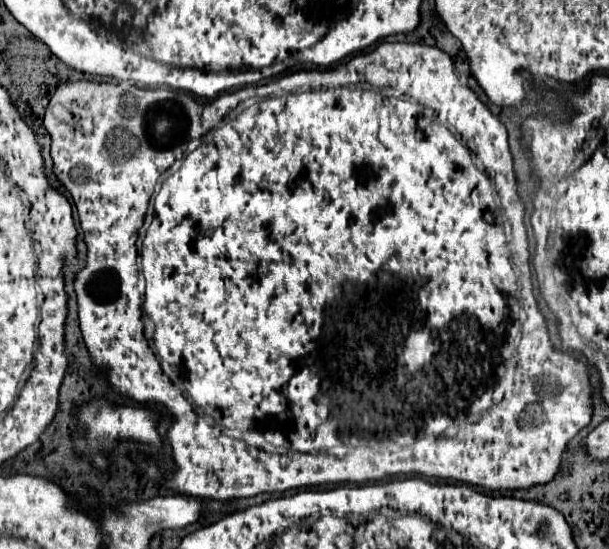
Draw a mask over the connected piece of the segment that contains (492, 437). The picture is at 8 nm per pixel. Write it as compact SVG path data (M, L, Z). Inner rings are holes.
M382 42L382 44L378 44L378 46L376 46L376 48L374 48L374 50L372 50L372 52L366 52L366 54L360 54L360 56L354 56L354 58L352 58L352 60L348 60L348 62L344 62L344 64L340 64L340 66L338 66L338 68L334 68L334 70L330 70L330 72L312 72L312 74L310 74L310 72L306 72L306 76L302 76L302 72L298 72L298 74L300 74L300 76L296 76L296 74L294 74L294 78L290 78L290 76L286 76L286 78L288 78L288 82L284 82L284 84L280 84L280 90L282 90L282 88L286 88L286 86L288 86L288 88L296 88L296 90L306 90L306 92L292 92L292 94L286 94L286 96L280 96L280 98L272 98L272 100L266 100L266 102L260 102L260 104L252 104L252 106L250 106L250 108L246 108L246 110L244 110L244 112L240 112L240 114L238 114L238 116L236 116L236 118L230 118L230 120L226 120L226 122L224 122L224 126L222 126L222 128L218 128L218 130L214 130L214 136L212 136L212 140L210 140L210 142L208 142L208 144L202 144L202 146L200 146L200 148L196 148L196 150L194 150L194 152L192 152L192 154L188 154L188 156L186 156L186 160L184 160L184 162L182 162L182 166L180 166L180 170L178 170L178 172L176 172L176 174L172 174L172 176L170 176L170 178L168 178L168 180L166 180L166 182L164 182L164 184L162 184L162 190L160 190L160 192L158 192L158 196L156 196L156 200L154 200L154 210L156 210L156 212L154 212L154 220L152 220L152 224L150 224L150 228L148 228L148 234L146 234L146 240L144 240L144 246L142 246L142 248L144 248L144 250L142 250L142 274L144 274L144 278L146 278L146 290L145 290L145 293L144 293L144 296L143 296L143 304L142 304L142 298L140 298L140 292L138 292L138 268L136 268L136 258L138 258L138 248L136 248L136 242L138 242L138 236L140 236L140 226L142 226L142 222L144 222L144 216L146 216L146 210L148 210L148 202L150 202L150 196L152 196L152 192L154 192L154 186L156 186L156 180L158 180L158 178L160 178L160 174L162 174L162 172L164 172L164 170L168 170L168 168L170 168L170 166L172 166L172 164L174 164L174 162L176 162L176 160L180 160L180 158L182 158L182 156L184 156L184 152L186 152L186 140L184 140L184 138L182 138L182 136L186 136L186 134L188 134L188 132L190 132L190 128L192 128L192 124L198 124L198 138L200 138L200 136L204 136L204 130L206 130L206 128L208 128L208 132L210 132L210 130L212 130L212 126L216 126L216 122L218 122L218 120L220 120L220 118L222 118L222 116L226 116L226 114L228 114L228 108L234 108L234 106L236 106L236 104L240 104L240 102L244 102L244 100L248 100L248 98L254 98L254 96L252 96L252 92L240 92L240 90L238 90L238 92L234 92L234 94L226 94L226 96L220 96L220 98L218 98L218 100L216 100L216 102L212 102L212 104L208 104L208 106L202 106L202 104L198 104L198 106L200 106L200 110L198 110L198 108L196 108L196 106L194 106L194 104L196 104L196 102L194 102L194 98L192 98L192 96L190 96L190 94L186 94L186 92L176 92L176 90L140 90L140 88L136 88L136 86L128 86L128 84L98 84L98 82L70 82L70 84L60 84L60 86L58 86L58 90L56 90L56 92L54 92L54 96L52 96L52 98L50 98L50 104L48 104L48 108L46 108L46 116L44 116L44 128L46 128L46 130L48 130L48 134L50 134L50 140L52 140L52 144L50 144L50 156L52 156L52 164L54 164L54 168L52 168L52 172L54 172L54 176L56 176L56 178L58 178L58 182L60 182L60 190L62 190L62 192L64 192L64 194L66 194L66 196L72 196L72 200L74 200L74 204L76 204L76 210L78 210L78 220L80 220L80 228L82 228L82 234L84 234L84 244L86 244L86 250L88 250L88 252L86 252L86 266L84 266L84 268L80 268L80 270L78 270L78 274L76 274L76 280L74 280L74 286L76 286L76 296L78 296L78 294L80 294L80 296L78 296L78 314L80 314L80 330L82 330L82 336L84 336L84 343L85 343L85 345L86 345L86 347L87 347L87 349L88 349L88 352L90 352L90 356L92 356L92 360L94 360L94 364L98 364L98 366L106 366L106 368L108 368L108 378L110 378L110 382L112 382L112 386L114 386L114 390L116 390L116 392L118 392L118 394L124 394L124 396L128 396L128 398L132 398L132 400L136 400L136 402L142 402L142 404L152 404L152 402L160 402L160 404L164 404L164 406L166 406L166 408L170 408L170 412L172 412L172 414L174 414L174 424L172 424L172 426L170 426L170 432L168 432L168 440L170 440L170 446L172 446L172 454L174 454L174 460L176 460L176 464L178 464L178 470L176 470L176 474L174 474L174 478L172 478L172 480L170 480L170 482L168 482L168 486L170 486L170 488L174 488L174 490L176 490L176 492L180 492L180 494L186 494L186 496L194 496L194 498L212 498L212 500L230 500L230 498L250 498L250 496L256 496L256 494L264 494L264 492L284 492L284 490L290 490L290 488L306 488L306 487L314 487L314 486L327 486L327 485L329 485L329 484L338 484L338 483L343 483L343 482L349 482L349 483L356 483L356 484L362 484L362 483L366 483L366 482L369 482L369 481L370 481L370 480L371 480L371 481L378 481L378 480L382 480L382 478L384 478L384 476L394 476L394 474L402 474L402 475L408 475L408 474L418 474L418 475L421 475L421 476L426 476L426 477L428 477L428 478L433 478L433 477L434 477L434 478L435 478L435 479L444 479L444 480L450 480L450 478L454 478L454 480L462 480L462 482L470 482L470 484L476 484L476 486L484 486L484 488L492 488L492 490L502 490L502 488L506 488L506 490L520 490L520 488L530 488L530 486L536 486L536 484L546 484L546 482L550 482L550 480L552 480L552 478L554 478L554 474L556 474L556 472L558 472L558 468L560 468L560 460L562 460L562 452L564 452L564 448L566 448L566 444L568 444L568 440L572 440L572 438L574 438L574 436L576 436L576 434L578 434L578 432L580 432L580 430L582 430L582 428L586 428L586 426L588 426L588 424L590 424L590 416L592 416L592 388L590 388L590 382L588 382L588 372L586 372L586 366L588 366L588 362L586 362L586 360L584 360L584 358L576 358L576 356L572 356L572 354L570 354L570 352L562 352L562 350L556 350L556 348L554 348L554 346L552 346L552 342L550 342L550 338L548 338L548 330L546 330L546 322L544 322L544 316L542 316L542 312L540 312L540 308L538 308L538 304L536 304L536 300L534 300L534 294L532 294L532 284L530 284L530 264L528 264L528 258L530 258L530 252L528 252L528 234L526 234L526 226L524 226L524 204L522 204L522 200L520 200L520 196L518 196L518 188L516 188L516 178L514 178L514 166L512 166L512 156L510 156L510 148L508 148L508 134L506 134L506 126L504 126L504 124L502 124L502 122L500 122L500 120L498 120L498 118L496 118L496 116L494 116L494 114L492 114L492 112L490 112L490 110L488 110L488 108L486 108L486 106L484 106L484 110L482 110L482 102L480 102L480 100L478 100L478 96L476 96L476 94L474 94L474 92L472 92L472 90L470 90L470 88L466 88L466 86L462 86L462 84L460 84L460 80L458 80L458 76L456 76L456 74L454 74L454 62L452 62L452 58L450 58L450 56L448 56L448 54L446 54L446 52L444 52L444 50L440 50L440 48L432 48L432 46L424 46L424 44L420 44L420 43L416 43L416 42L414 42L414 43L410 43L410 42L395 42L395 43L391 43L391 42ZM310 78L314 78L314 80L324 80L324 82L326 82L326 80L328 80L328 78L330 78L330 84L328 84L328 86L326 86L326 84L324 84L324 82L322 82L322 84L314 84L314 86L312 86L312 80L310 80ZM360 86L370 86L370 88L390 88L390 90L392 90L392 92L390 92L390 94L388 94L388 92L382 92L382 90L380 90L380 92L374 92L374 90L362 90L362 88L360 88ZM154 112L166 112L166 116L168 116L168 118L170 118L170 122L172 122L172 128L170 128L170 132L166 132L166 140L162 140L162 138L164 138L164 136L162 136L162 134L158 134L158 136L156 136L156 130L154 130L154 128L152 128L152 120L154 120ZM184 112L200 112L200 122L198 122L198 120L196 120L196 122L194 122L194 118L190 118L190 114L184 114ZM136 116L142 116L142 118L144 118L144 122L130 122L130 120L132 120L132 118L136 118ZM144 312L146 312L146 316L150 316L150 318L152 318L152 320L154 320L154 324L156 324L156 332L154 332L154 344L156 344L156 348L158 348L158 352L160 352L160 358L162 358L162 360L166 360L166 362L170 362L170 366L178 366L178 368L180 368L180 378L182 378L182 385L181 385L181 386L182 386L182 387L181 387L181 388L178 388L178 386L174 386L174 384L172 384L172 382L170 382L170 378L168 378L168 376L166 376L166 374L164 374L164 372L162 372L162 368L160 368L160 364L158 364L158 360L156 360L156 356L154 356L154 354L152 354L152 348L150 348L150 346L148 346L148 340L146 340L146 336L144 336L144 322L142 322L142 314L144 314ZM458 372L470 372L470 374L472 374L472 372L480 372L480 373L479 373L479 374L472 374L472 376L474 376L474 377L473 377L473 378L472 378L472 379L471 379L471 381L470 381L470 385L471 385L471 396L474 396L474 397L472 397L472 399L471 399L471 403L469 403L469 402L468 402L468 401L467 401L467 399L466 399L466 398L465 398L465 397L464 397L464 392L466 392L466 390L464 390L464 388L466 388L466 386L464 386L464 384L468 384L468 382L466 382L466 378L464 378L464 374L458 374ZM187 390L188 390L188 394L190 394L190 398L192 398L192 401L191 401L191 399L190 399L190 398L189 398L189 395L188 395L188 399L187 399L187 400L186 400L186 398L184 398L184 391L186 391L186 392L187 392ZM246 430L248 430L248 432L254 432L254 430L256 430L256 432L260 432L260 434L262 434L262 436L264 436L264 438L268 438L268 440L270 440L270 442L272 442L272 444L274 444L274 446L284 446L284 448L286 448L286 452L282 452L282 454L268 454L268 452L264 452L264 450L260 450L260 448L254 448L254 446L248 446L248 444L246 444L246 442L244 442L244 440L236 440L236 439L237 439L237 438L236 438L236 437L237 437L237 435L239 435L239 434L240 434L240 433L241 433L241 434L243 434L243 433L245 433L245 432L246 432Z

